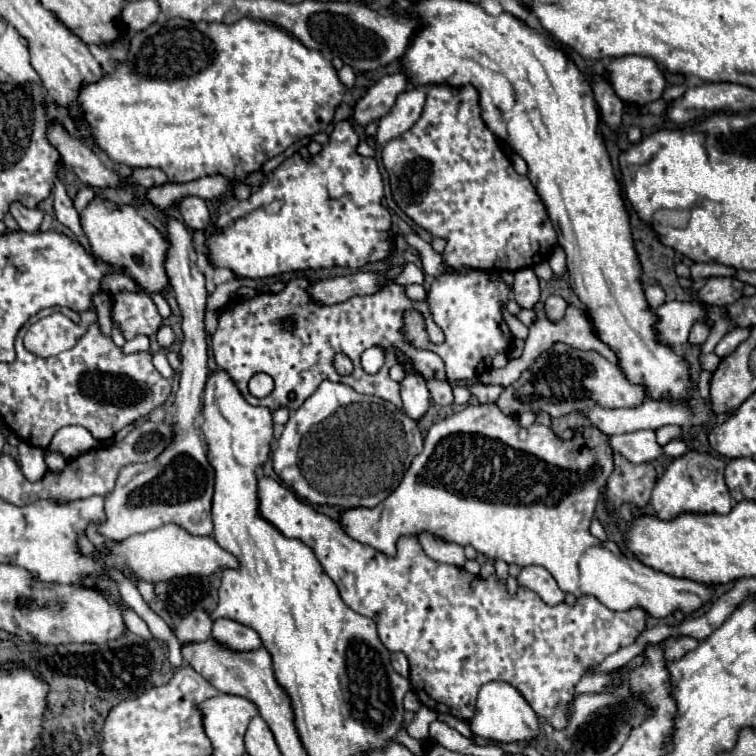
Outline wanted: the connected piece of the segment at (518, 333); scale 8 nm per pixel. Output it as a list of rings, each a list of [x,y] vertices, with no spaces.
[[[506,312],[506,322],[508,322],[508,326],[510,326],[510,332],[512,332],[516,338],[520,338],[520,340],[526,340],[526,338],[528,338],[528,328],[526,328],[518,318],[514,318],[514,316],[510,316],[510,314]]]

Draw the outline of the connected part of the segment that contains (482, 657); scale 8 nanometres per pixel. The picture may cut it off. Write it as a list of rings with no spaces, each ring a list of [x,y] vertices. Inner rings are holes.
[[[264,474],[258,478],[258,512],[286,538],[296,538],[314,550],[322,570],[338,586],[342,600],[354,612],[376,622],[378,636],[390,652],[406,654],[410,662],[410,682],[416,696],[424,706],[440,714],[470,720],[474,716],[480,686],[492,680],[502,680],[516,686],[532,710],[560,730],[566,726],[574,684],[586,674],[586,668],[602,662],[608,654],[618,652],[622,646],[630,646],[646,628],[646,612],[640,608],[614,612],[600,604],[594,596],[582,596],[574,606],[564,602],[558,606],[548,606],[528,588],[518,588],[518,594],[510,596],[506,586],[500,584],[496,576],[482,580],[480,576],[468,574],[464,568],[430,560],[414,536],[398,540],[396,558],[384,556],[382,552],[346,536],[336,520],[302,504],[292,490]]]

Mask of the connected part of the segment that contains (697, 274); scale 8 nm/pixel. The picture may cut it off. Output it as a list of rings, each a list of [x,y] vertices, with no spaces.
[[[692,264],[690,266],[690,278],[700,280],[708,276],[733,277],[736,274],[734,268],[722,266],[722,264]]]

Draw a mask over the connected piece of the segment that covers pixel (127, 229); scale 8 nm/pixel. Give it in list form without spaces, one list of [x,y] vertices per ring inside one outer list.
[[[96,198],[90,206],[84,208],[80,220],[96,258],[120,268],[138,284],[138,288],[142,288],[148,294],[164,294],[170,290],[170,282],[164,268],[170,242],[148,220],[138,216],[138,212],[132,206],[116,206],[108,200]]]

